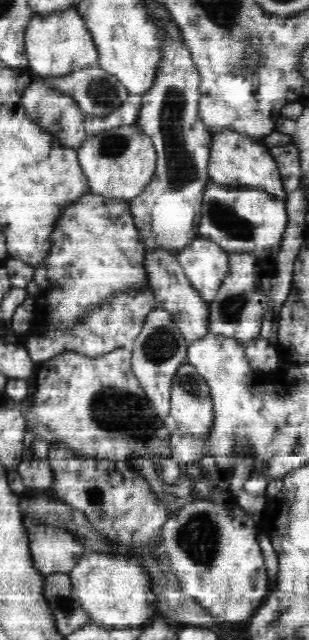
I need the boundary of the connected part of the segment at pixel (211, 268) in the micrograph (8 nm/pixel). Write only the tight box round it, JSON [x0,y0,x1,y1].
[175,236,229,303]

